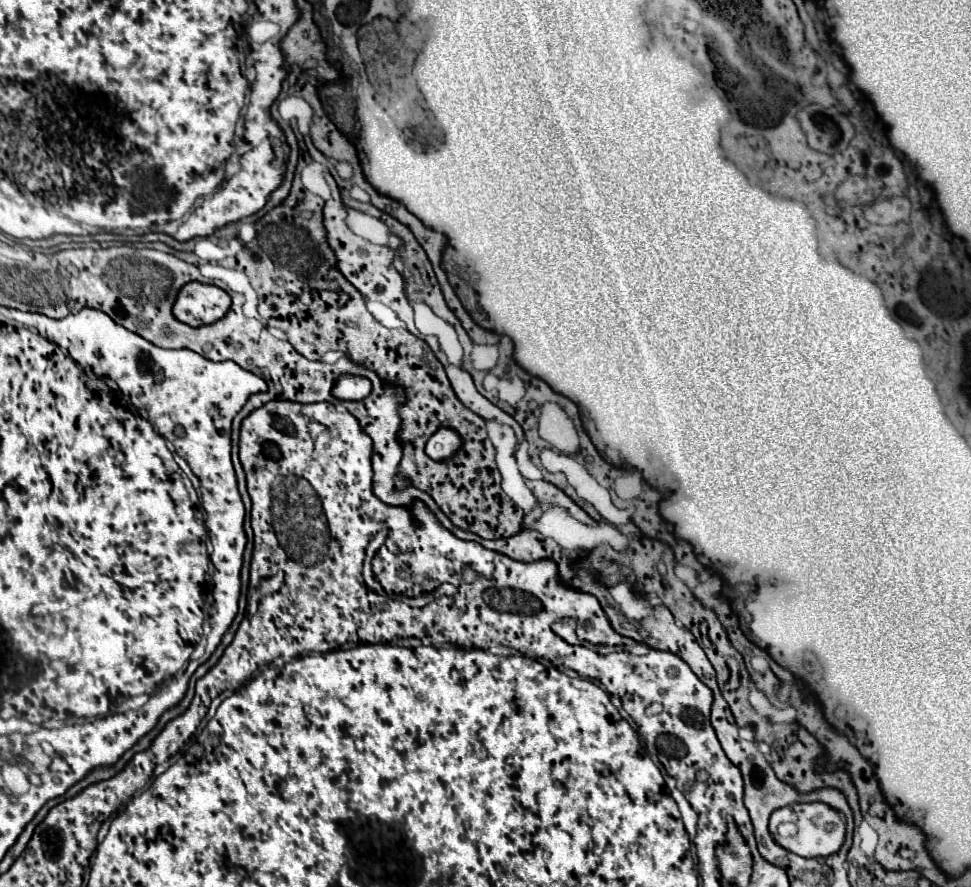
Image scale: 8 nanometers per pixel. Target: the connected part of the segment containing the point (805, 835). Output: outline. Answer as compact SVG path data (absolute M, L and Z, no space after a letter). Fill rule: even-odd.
M822 801L792 803L792 805L786 805L778 811L774 811L770 817L770 833L776 839L776 843L800 857L830 857L830 855L838 853L840 847L844 845L844 831L846 831L846 823L842 821L842 815L834 807L830 807ZM782 823L794 823L798 827L798 833L794 837L778 835L778 825L782 825Z

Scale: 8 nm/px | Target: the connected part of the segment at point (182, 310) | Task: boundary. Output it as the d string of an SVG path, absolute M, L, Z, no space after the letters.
M198 281L186 283L172 305L172 313L178 321L200 327L220 321L230 309L230 295L216 285L202 285Z

